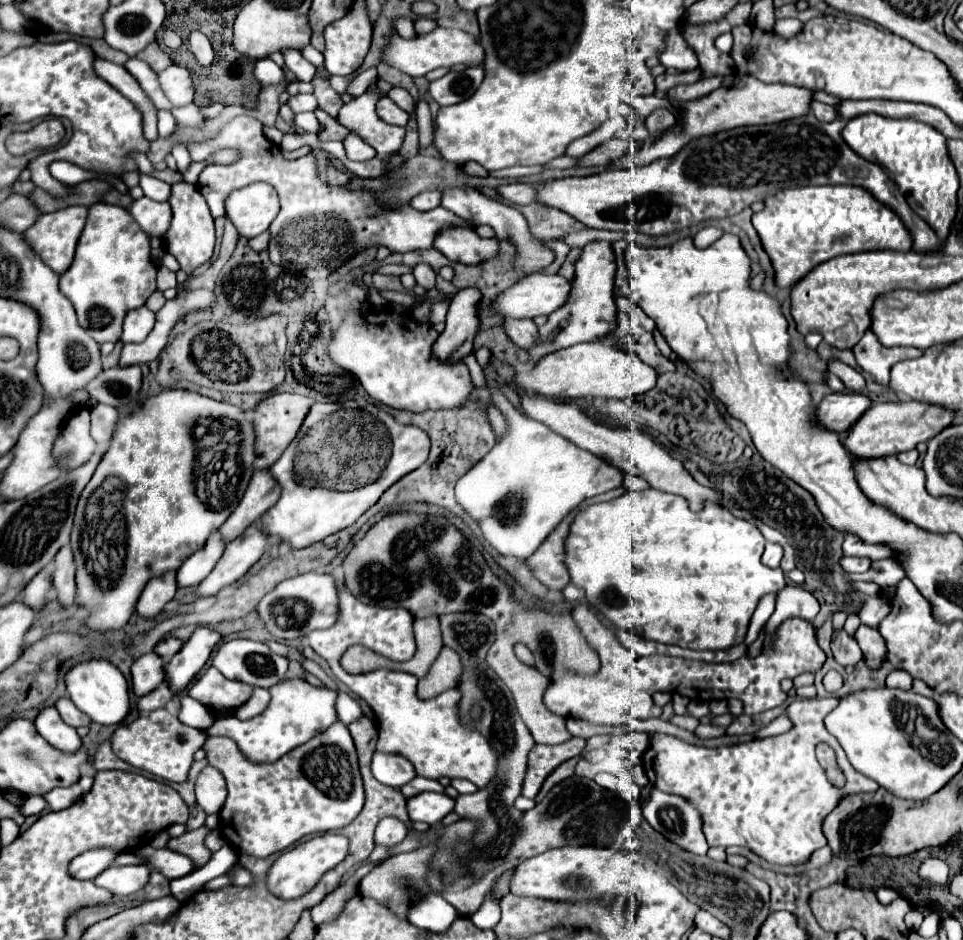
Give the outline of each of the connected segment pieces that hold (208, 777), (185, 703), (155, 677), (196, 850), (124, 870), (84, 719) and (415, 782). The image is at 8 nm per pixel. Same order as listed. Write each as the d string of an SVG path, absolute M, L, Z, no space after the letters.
M213 766L203 768L195 782L195 794L197 794L197 804L207 814L217 814L227 798L227 784L223 774L217 772Z
M183 696L181 698L181 712L179 712L179 720L191 728L199 728L199 730L205 730L209 728L209 724L213 724L215 716L209 712L207 706L203 706L201 702L197 702L195 698L191 696Z
M155 652L139 656L131 666L131 678L135 696L145 696L153 692L165 678L163 660Z
M207 826L199 828L199 830L193 830L191 834L185 834L185 836L179 836L179 838L171 838L167 842L167 848L173 850L173 852L179 852L179 854L185 854L189 858L193 858L195 866L197 868L205 866L211 858L212 852L209 852L205 846L203 846L203 836L209 832Z
M143 864L135 866L109 866L93 882L117 896L127 896L139 892L149 880L149 868Z
M67 696L59 698L59 700L55 702L55 708L59 710L63 722L67 722L67 724L73 726L73 728L77 728L77 726L89 726L89 722L91 722L89 716L85 716Z
M413 778L409 784L405 784L401 788L403 796L413 796L413 794L419 794L419 792L433 791L433 792L444 792L445 787L442 784L439 784L437 780L431 778Z

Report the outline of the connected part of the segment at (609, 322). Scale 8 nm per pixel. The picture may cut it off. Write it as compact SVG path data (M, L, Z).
M595 240L589 242L583 250L579 260L575 262L575 278L573 288L569 292L567 302L548 316L545 326L539 328L541 344L529 350L531 362L539 360L541 356L579 344L597 340L599 336L607 336L617 328L617 302L613 298L613 278L615 278L615 254L609 242Z

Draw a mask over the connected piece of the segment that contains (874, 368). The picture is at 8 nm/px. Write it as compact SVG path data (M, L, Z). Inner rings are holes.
M867 332L859 344L855 346L855 360L857 366L871 374L877 384L887 386L889 384L889 368L901 360L909 358L919 358L923 352L921 350L903 350L903 348L885 348L877 342L877 338Z

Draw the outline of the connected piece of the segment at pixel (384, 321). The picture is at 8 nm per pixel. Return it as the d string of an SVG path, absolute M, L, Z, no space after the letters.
M385 306L381 310L369 308L369 310L353 310L343 316L339 328L333 332L333 338L327 346L327 356L333 364L339 368L355 374L359 382L363 384L365 392L375 398L377 402L397 408L397 410L409 410L409 412L421 412L421 410L437 410L437 408L453 408L457 404L463 404L465 398L473 390L473 382L469 376L469 370L465 364L445 364L437 362L431 356L431 346L437 340L437 330L431 326L431 322L419 322L413 318L411 312L395 312L391 306Z

